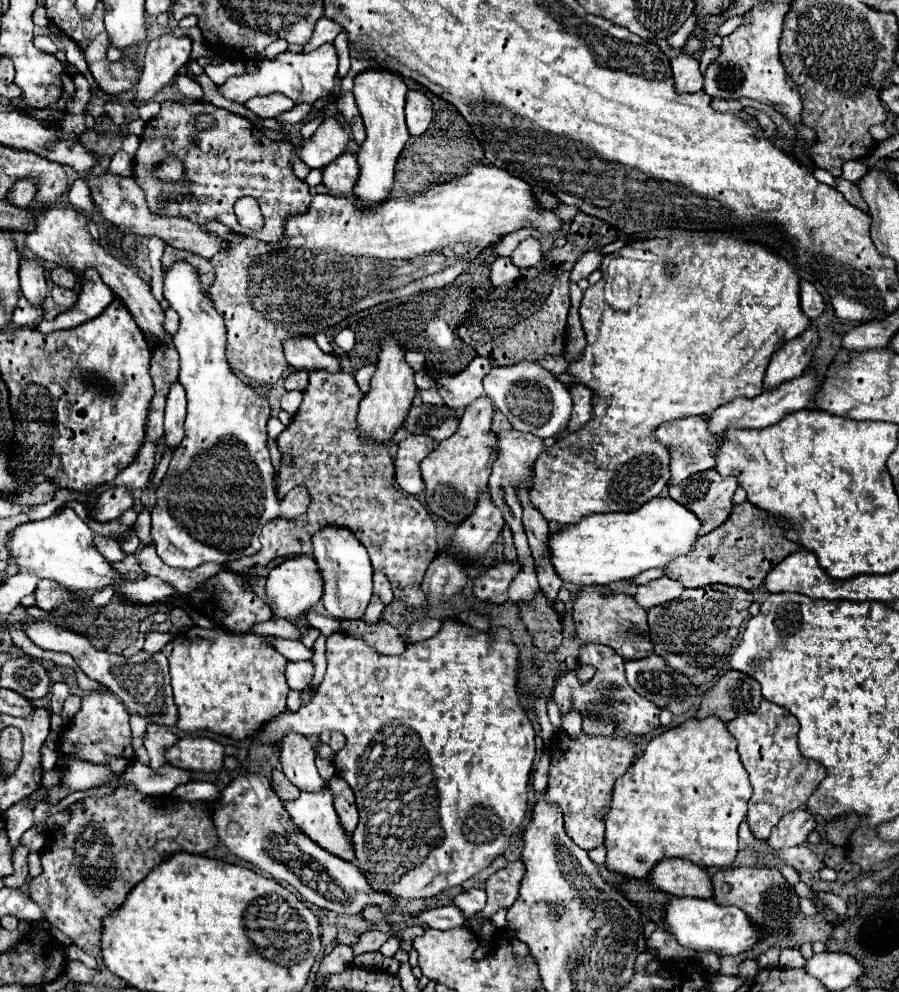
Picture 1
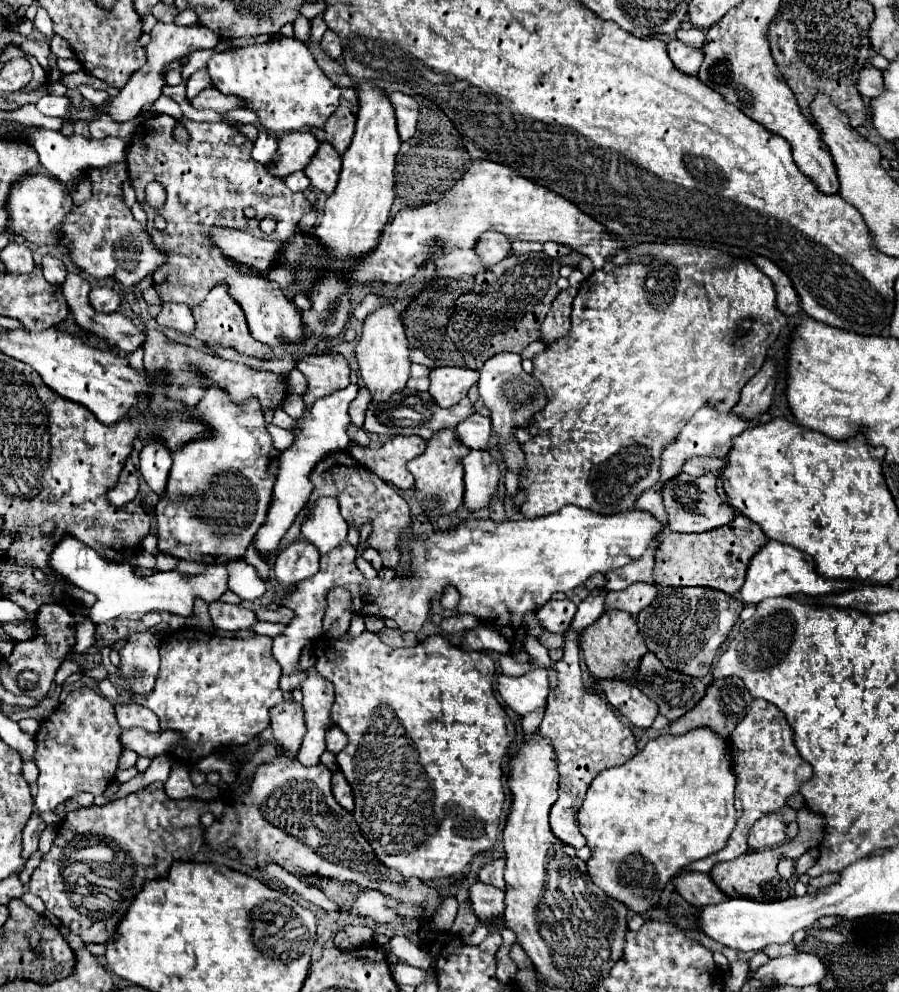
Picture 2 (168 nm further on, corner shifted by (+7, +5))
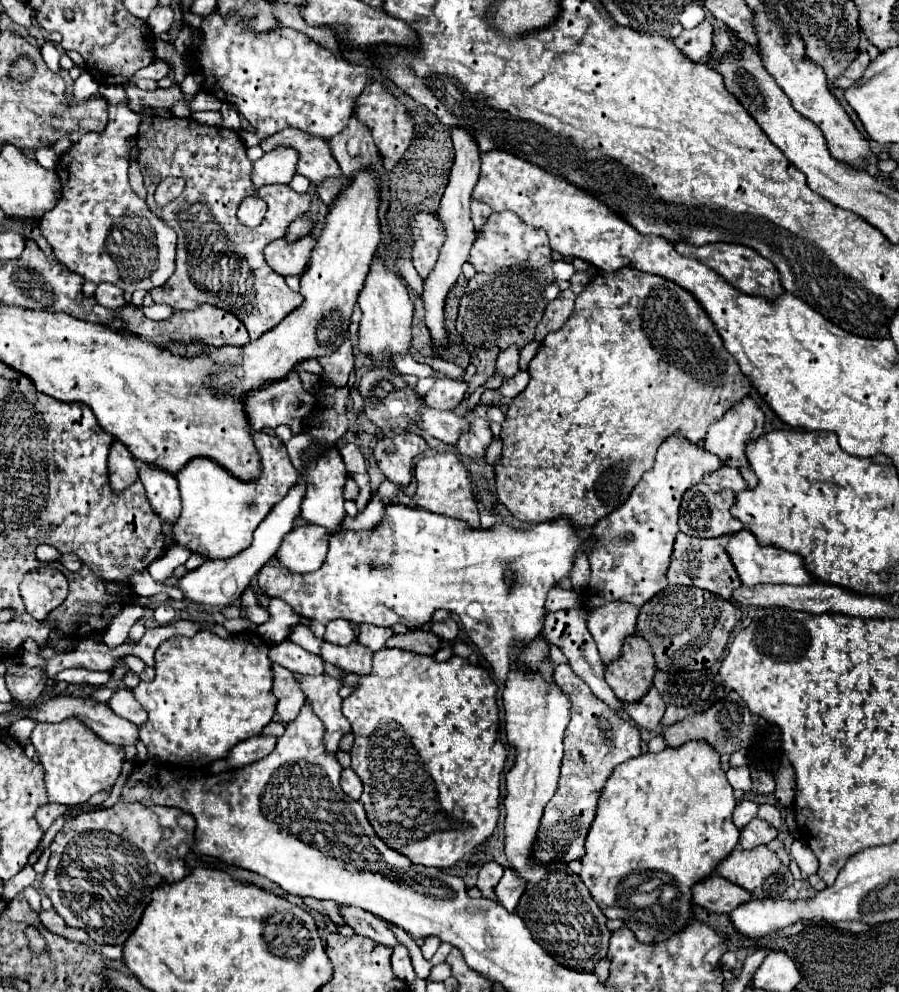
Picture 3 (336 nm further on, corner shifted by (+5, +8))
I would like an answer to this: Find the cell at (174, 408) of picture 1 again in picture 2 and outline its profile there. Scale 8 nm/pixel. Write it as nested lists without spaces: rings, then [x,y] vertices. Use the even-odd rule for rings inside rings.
[[[152,441],[142,449],[140,473],[156,495],[162,495],[166,491],[170,467],[172,467],[172,453],[162,443]]]

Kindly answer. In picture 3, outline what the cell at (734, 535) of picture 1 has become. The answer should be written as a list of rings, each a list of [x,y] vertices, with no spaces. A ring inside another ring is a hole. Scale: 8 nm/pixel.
[[[678,532],[676,542],[674,542],[674,552],[672,552],[672,560],[668,566],[668,582],[670,584],[686,584],[686,586],[698,586],[702,590],[714,592],[722,598],[732,596],[732,592],[736,588],[742,586],[742,582],[738,580],[738,572],[734,568],[734,564],[730,562],[730,556],[726,554],[726,544],[730,542],[730,536],[718,536],[718,538],[696,538],[696,536],[688,536]]]

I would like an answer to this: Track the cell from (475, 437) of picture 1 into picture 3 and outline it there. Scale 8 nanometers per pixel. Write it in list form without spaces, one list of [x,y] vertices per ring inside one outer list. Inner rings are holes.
[[[436,452],[432,456],[422,458],[416,464],[414,474],[416,474],[416,480],[418,480],[418,490],[416,490],[414,498],[412,498],[416,506],[426,508],[426,510],[436,512],[436,514],[466,520],[474,528],[480,524],[470,474],[468,474],[466,466],[460,462],[460,458],[454,452]]]

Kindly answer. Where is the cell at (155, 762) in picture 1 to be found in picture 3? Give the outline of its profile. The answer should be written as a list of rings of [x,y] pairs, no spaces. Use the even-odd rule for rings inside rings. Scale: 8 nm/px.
[[[118,688],[110,698],[108,706],[114,710],[114,714],[134,722],[136,726],[142,726],[146,722],[146,710],[136,702],[128,688]]]

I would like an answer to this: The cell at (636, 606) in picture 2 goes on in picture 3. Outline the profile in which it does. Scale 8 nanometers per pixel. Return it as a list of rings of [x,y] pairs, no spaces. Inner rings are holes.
[[[610,602],[602,608],[588,610],[588,630],[600,650],[600,658],[604,664],[612,662],[620,656],[620,648],[626,636],[636,630],[640,606]]]

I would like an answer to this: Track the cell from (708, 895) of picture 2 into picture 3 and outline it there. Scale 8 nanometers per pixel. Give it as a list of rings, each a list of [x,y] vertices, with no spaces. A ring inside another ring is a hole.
[[[710,874],[704,880],[700,880],[698,884],[694,884],[692,898],[698,906],[702,906],[710,912],[718,912],[718,914],[726,914],[732,908],[736,908],[738,904],[752,900],[750,892],[720,878],[718,874]]]

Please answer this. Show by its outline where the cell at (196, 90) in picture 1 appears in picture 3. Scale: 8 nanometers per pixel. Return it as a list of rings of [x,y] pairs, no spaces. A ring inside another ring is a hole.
[[[190,72],[190,74],[184,78],[184,82],[182,82],[182,90],[184,90],[184,94],[186,94],[188,98],[192,98],[192,96],[200,90],[200,82],[202,82],[202,74],[198,74],[198,72]]]

